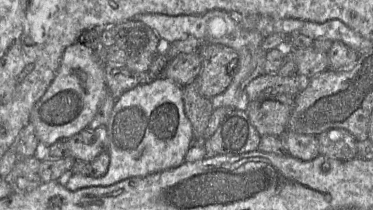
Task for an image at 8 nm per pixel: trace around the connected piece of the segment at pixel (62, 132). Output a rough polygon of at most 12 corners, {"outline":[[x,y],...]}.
{"outline":[[66,47],[30,122],[50,146],[86,129],[109,93],[104,64]]}

